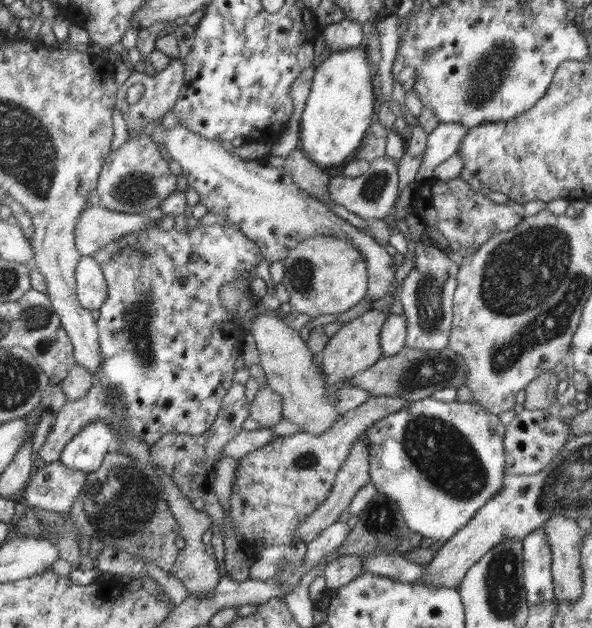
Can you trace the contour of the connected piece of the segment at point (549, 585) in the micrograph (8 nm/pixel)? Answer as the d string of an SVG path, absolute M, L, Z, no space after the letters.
M537 528L522 539L523 587L528 605L542 601L554 602L552 551L546 533Z

